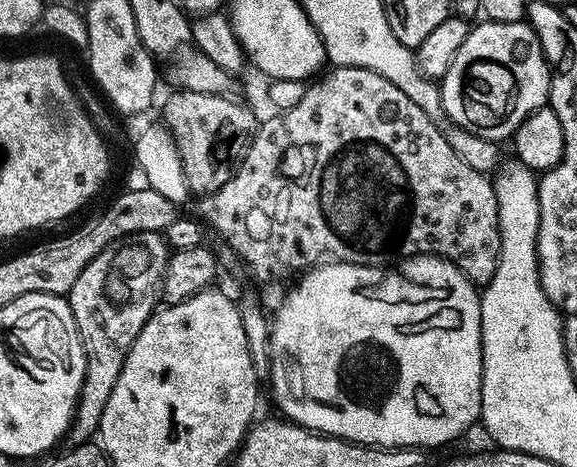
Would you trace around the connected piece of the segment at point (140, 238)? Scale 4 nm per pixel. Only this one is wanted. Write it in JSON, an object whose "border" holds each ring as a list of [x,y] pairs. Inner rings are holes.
{"border":[[[160,232],[127,234],[108,244],[86,266],[83,274],[79,274],[79,278],[75,278],[75,286],[71,286],[67,299],[85,351],[85,381],[81,387],[81,397],[77,400],[73,422],[69,425],[67,433],[70,445],[88,444],[97,436],[97,427],[103,418],[103,406],[107,406],[107,398],[111,398],[111,390],[115,390],[119,370],[123,370],[123,362],[127,358],[135,338],[139,338],[139,330],[143,330],[143,326],[152,318],[158,307],[159,289],[165,278],[165,267],[169,265],[170,255],[171,249]]]}

